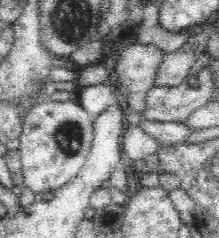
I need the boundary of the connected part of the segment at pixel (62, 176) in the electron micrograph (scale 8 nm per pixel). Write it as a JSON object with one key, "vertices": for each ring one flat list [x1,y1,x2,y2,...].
{"vertices":[[74,97,64,102,46,99,32,107,23,119,20,147,16,151,21,157,25,186,34,194,44,194,77,177,92,147,94,122]]}

